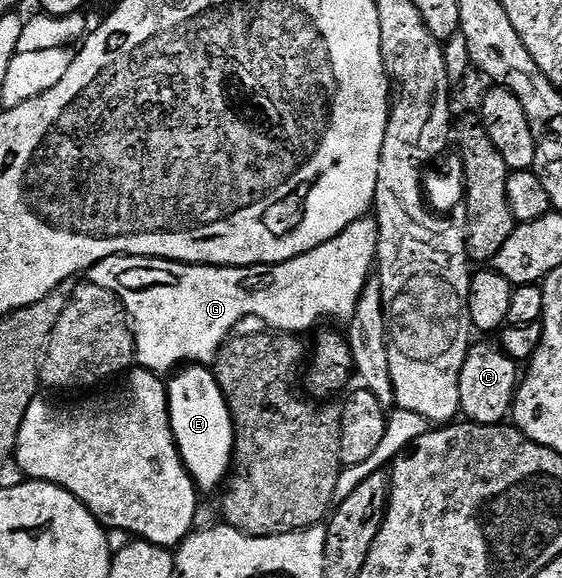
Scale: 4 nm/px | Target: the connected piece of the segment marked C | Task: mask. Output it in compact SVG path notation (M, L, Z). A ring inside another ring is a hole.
M471 344L460 371L460 413L467 422L476 425L500 425L511 416L514 396L520 382L519 362L497 344Z

